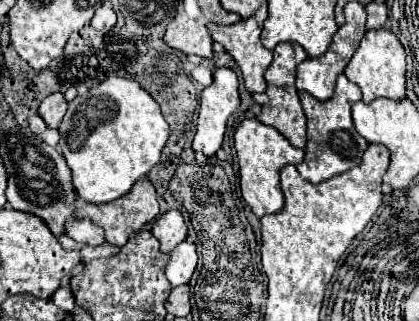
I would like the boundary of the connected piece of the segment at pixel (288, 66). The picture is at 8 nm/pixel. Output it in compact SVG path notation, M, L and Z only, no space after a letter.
M282 42L282 44L278 44L278 48L274 48L274 62L266 70L266 82L268 82L266 96L270 98L270 102L264 104L262 112L258 114L260 122L274 126L280 134L284 134L290 140L290 144L294 148L300 148L300 150L306 148L306 114L302 110L298 90L294 84L296 84L296 68L306 58L308 58L306 50L296 42Z

